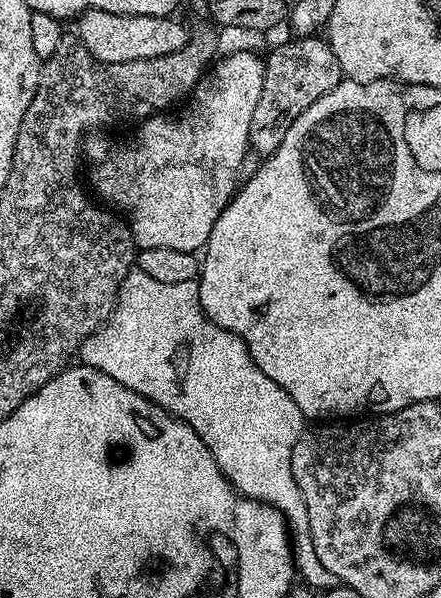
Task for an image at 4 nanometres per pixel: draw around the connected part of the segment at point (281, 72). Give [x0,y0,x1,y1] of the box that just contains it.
[248,36,342,156]

